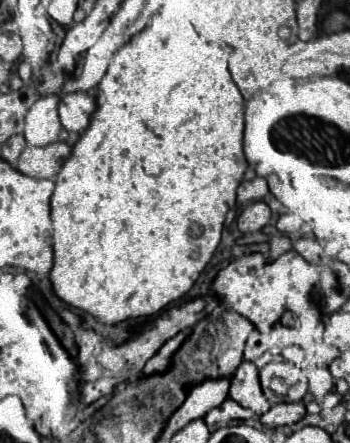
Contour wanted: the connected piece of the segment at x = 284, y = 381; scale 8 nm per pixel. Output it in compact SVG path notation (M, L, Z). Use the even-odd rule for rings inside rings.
M285 361L267 363L259 371L259 379L265 397L273 405L285 401L301 401L307 393L307 379L301 375L301 369Z

